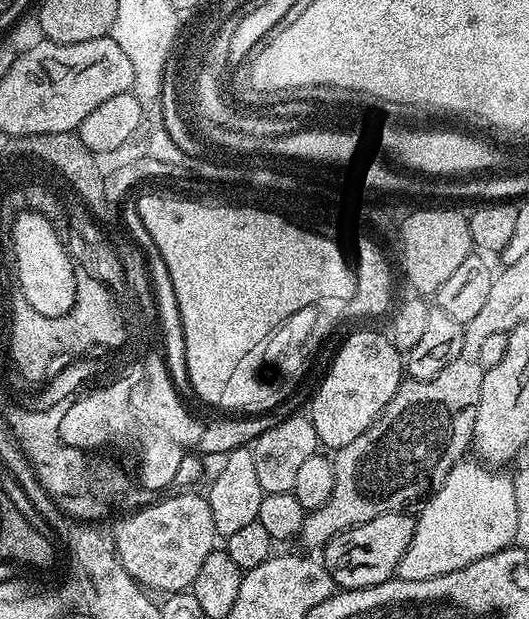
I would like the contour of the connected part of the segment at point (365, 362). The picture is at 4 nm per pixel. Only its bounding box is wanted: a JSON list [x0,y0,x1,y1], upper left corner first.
[308,332,404,450]

